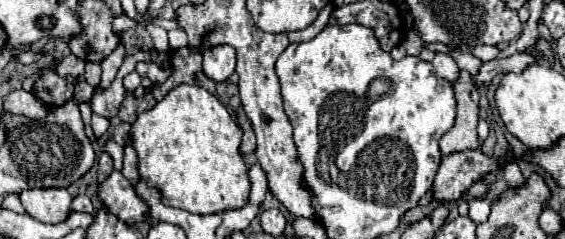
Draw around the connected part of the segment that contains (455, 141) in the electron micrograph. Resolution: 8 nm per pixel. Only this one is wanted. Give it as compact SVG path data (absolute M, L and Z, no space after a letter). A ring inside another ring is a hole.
M460 72L458 82L454 84L456 96L456 122L454 126L440 138L442 156L480 148L480 140L476 134L478 126L478 88L472 84L468 72Z

